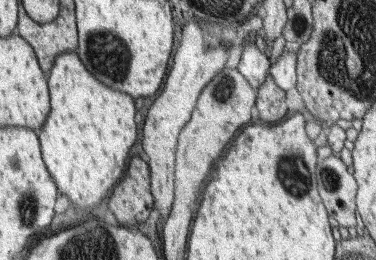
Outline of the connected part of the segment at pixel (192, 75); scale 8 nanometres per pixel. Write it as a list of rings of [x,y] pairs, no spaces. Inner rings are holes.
[[[192,21],[188,25],[184,25],[181,42],[175,51],[175,59],[173,59],[173,65],[171,65],[170,74],[167,75],[163,91],[160,91],[159,96],[147,111],[142,146],[145,155],[149,156],[150,190],[154,203],[159,207],[160,228],[168,219],[174,201],[177,199],[177,183],[174,173],[177,165],[179,134],[182,133],[183,126],[193,117],[202,91],[225,68],[227,57],[229,57],[229,53],[227,53],[227,46],[223,45],[223,42],[219,47],[205,47],[203,29],[199,25],[199,21]]]

